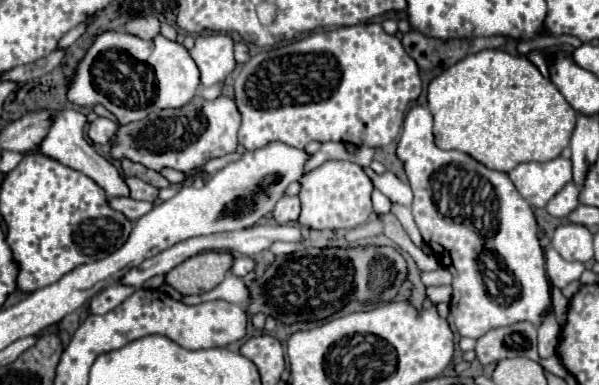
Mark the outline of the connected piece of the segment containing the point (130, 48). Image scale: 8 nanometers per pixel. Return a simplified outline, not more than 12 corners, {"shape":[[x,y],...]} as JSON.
{"shape":[[100,34],[68,100],[120,124],[198,92],[190,52],[162,34]]}

